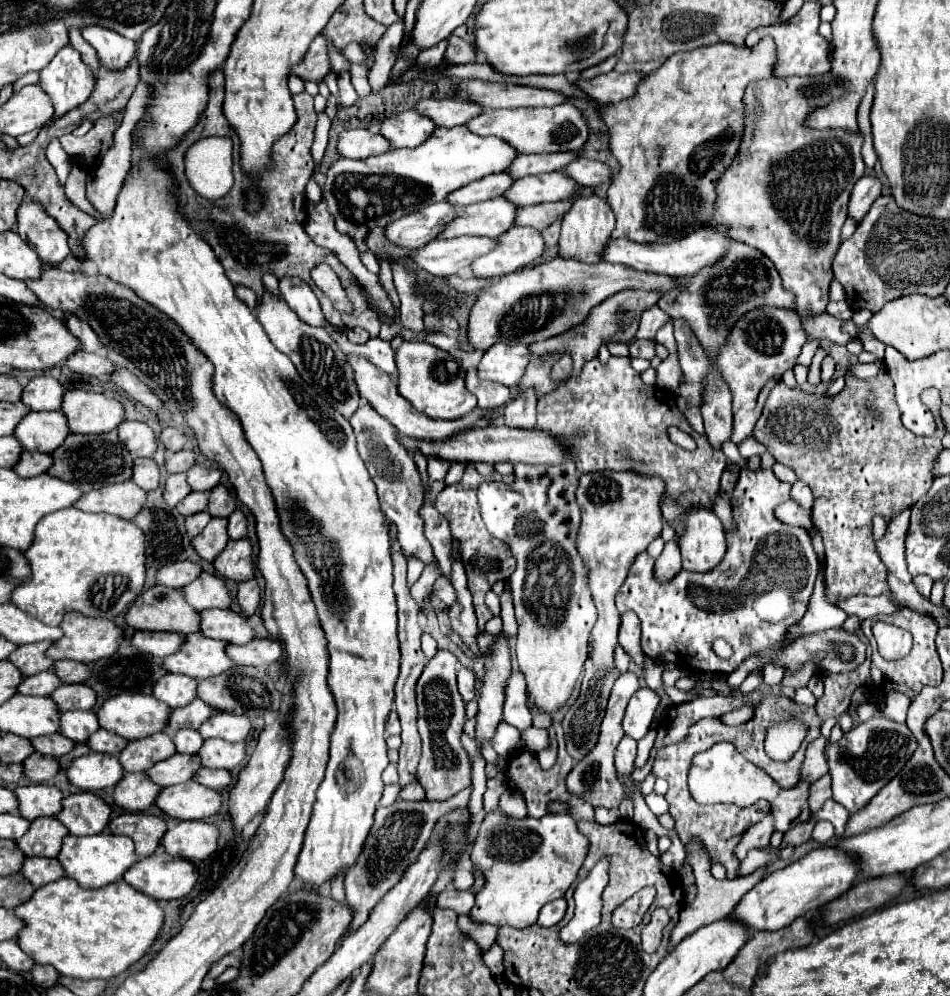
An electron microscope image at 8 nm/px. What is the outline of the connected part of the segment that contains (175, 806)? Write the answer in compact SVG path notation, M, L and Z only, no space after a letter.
M189 780L177 786L167 786L157 794L157 808L171 818L179 820L201 820L219 812L219 792Z

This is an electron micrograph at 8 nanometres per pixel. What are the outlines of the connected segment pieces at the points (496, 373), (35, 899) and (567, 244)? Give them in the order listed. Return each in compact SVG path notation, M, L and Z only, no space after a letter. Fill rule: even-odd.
M493 344L481 362L479 362L479 378L501 382L509 388L517 386L525 368L529 364L529 346L527 344Z
M59 878L35 890L13 914L25 922L17 944L35 964L49 964L61 976L81 980L107 980L125 972L145 954L163 926L161 904L133 890L125 880L109 888L81 888L71 878Z
M601 196L577 198L573 202L571 210L563 218L561 240L559 240L559 258L577 260L577 262L583 262L583 264L603 262L605 244L609 242L613 228L615 228L615 216L613 216L611 208L607 206L605 198L601 198Z

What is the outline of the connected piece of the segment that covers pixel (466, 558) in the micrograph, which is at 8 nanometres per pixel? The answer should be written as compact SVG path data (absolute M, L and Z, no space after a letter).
M467 466L461 482L453 484L453 486L447 486L439 496L437 496L437 502L435 502L435 508L449 520L449 526L451 526L451 534L455 536L455 540L459 542L459 550L461 550L461 558L463 558L463 564L465 564L465 572L467 572L467 578L469 578L469 590L473 594L473 606L475 606L475 614L477 614L477 626L479 630L485 628L487 620L493 618L491 610L485 606L483 598L485 594L491 590L491 586L499 580L509 580L513 570L515 570L515 558L511 554L511 550L507 548L505 542L499 542L497 538L493 538L481 516L479 516L479 506L477 506L477 486L483 482L483 476L473 468L473 466Z

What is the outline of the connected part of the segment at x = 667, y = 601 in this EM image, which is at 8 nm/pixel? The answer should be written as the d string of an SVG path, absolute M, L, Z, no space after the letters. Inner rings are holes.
M743 468L741 470L741 476L739 476L737 486L735 486L735 496L741 502L741 506L733 510L733 518L737 522L737 532L727 536L727 554L725 554L723 562L707 574L691 574L687 570L681 570L671 582L659 584L653 578L655 560L647 552L641 552L637 556L637 560L633 562L619 594L617 594L617 610L621 614L627 610L633 610L639 616L639 620L641 620L641 648L647 656L659 658L659 654L675 654L677 660L683 660L691 670L731 674L747 658L763 656L765 652L779 648L780 654L773 661L773 664L781 666L781 668L797 670L797 668L801 668L801 664L813 662L817 652L827 650L829 640L841 640L841 642L849 642L855 646L855 660L853 662L841 662L837 656L825 656L825 660L821 660L821 664L817 668L819 674L849 672L849 670L855 670L857 666L861 666L865 662L865 644L855 634L851 634L843 628L831 628L831 630L799 636L791 644L782 644L789 626L797 624L803 618L814 590L815 581L821 570L820 560L813 549L809 532L805 528L785 526L775 518L775 506L789 500L789 488L791 488L791 484L777 480L773 470L763 470L763 468L759 468L759 470ZM745 634L751 638L751 642L747 646L741 644L741 638ZM719 638L723 638L733 648L733 654L731 654L731 658L727 658L727 660L719 658L717 664L713 664L713 660L709 662L709 646Z

